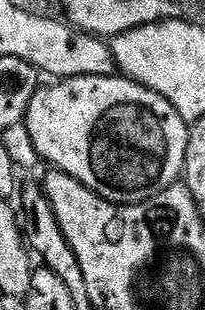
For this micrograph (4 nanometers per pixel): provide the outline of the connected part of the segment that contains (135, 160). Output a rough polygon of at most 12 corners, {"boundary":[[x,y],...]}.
{"boundary":[[126,76],[44,85],[29,142],[94,194],[176,185],[189,124]]}

